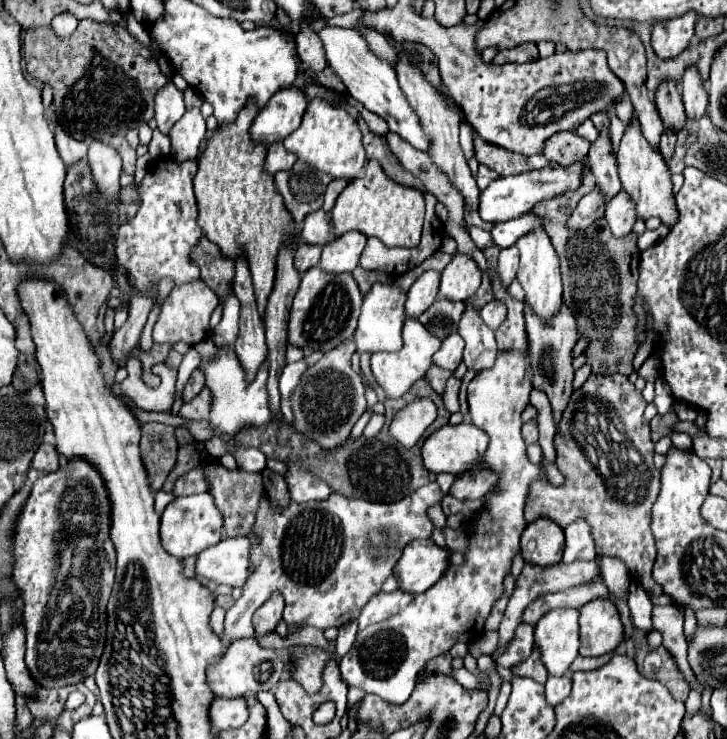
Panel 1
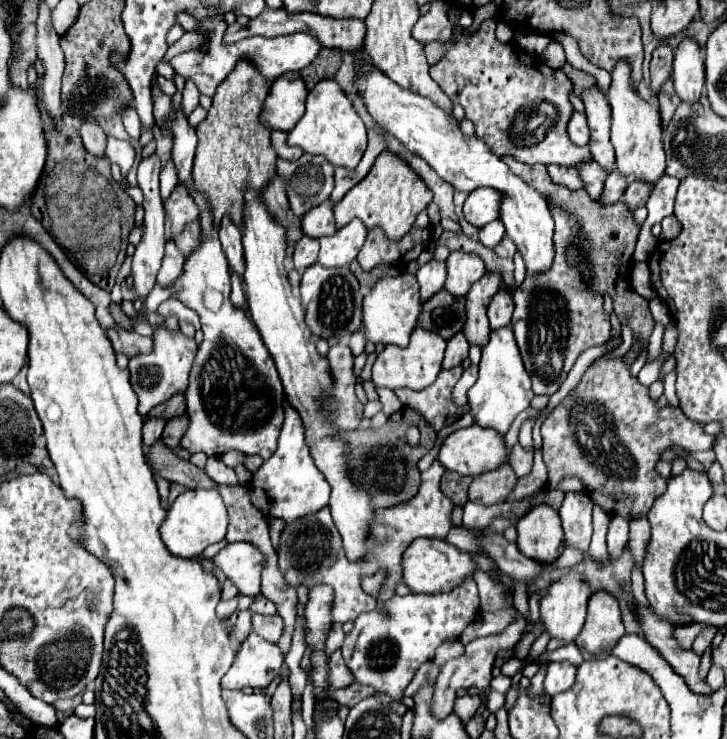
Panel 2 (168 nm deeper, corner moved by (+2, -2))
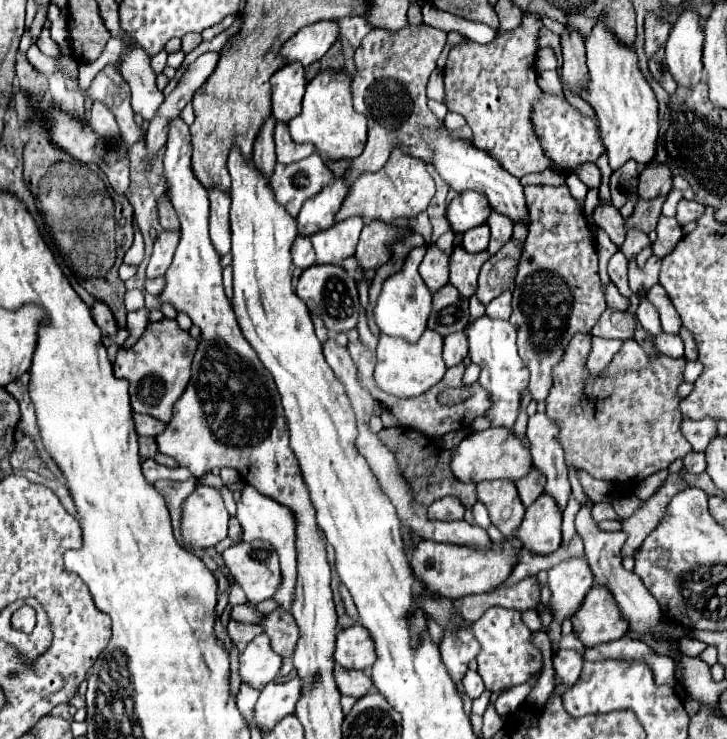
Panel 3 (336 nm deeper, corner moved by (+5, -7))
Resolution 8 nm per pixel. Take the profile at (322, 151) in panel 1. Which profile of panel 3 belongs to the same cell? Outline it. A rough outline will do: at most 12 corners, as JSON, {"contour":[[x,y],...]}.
{"contour":[[321,71],[303,111],[289,121],[295,143],[323,159],[355,159],[367,119],[353,109],[351,77]]}

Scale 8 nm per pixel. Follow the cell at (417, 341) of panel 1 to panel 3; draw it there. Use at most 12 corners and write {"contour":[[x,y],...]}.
{"contour":[[379,335],[375,383],[417,397],[447,371],[443,337]]}

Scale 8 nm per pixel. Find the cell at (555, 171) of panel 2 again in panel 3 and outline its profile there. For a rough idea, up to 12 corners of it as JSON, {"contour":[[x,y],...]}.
{"contour":[[527,185],[519,357],[543,401],[605,311],[599,255],[567,185]]}

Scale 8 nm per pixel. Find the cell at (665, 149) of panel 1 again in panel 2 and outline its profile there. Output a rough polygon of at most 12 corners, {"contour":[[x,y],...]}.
{"contour":[[672,82],[662,86],[660,118],[662,126],[670,124],[680,98],[674,92]]}

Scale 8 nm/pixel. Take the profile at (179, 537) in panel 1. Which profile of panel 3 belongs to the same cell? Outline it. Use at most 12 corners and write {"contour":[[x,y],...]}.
{"contour":[[199,485],[183,505],[181,533],[191,547],[227,537],[219,489]]}

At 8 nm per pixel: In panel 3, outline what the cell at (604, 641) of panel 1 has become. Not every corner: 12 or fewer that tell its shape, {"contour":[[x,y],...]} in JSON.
{"contour":[[597,585],[571,621],[589,647],[629,629],[611,591]]}

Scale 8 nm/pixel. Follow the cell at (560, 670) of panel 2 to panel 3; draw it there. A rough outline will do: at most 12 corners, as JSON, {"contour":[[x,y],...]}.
{"contour":[[559,649],[553,667],[565,685],[575,685],[583,657],[573,649]]}

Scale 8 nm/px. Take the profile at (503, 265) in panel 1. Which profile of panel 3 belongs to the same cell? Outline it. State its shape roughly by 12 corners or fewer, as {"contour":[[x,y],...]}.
{"contour":[[491,211],[487,225],[493,255],[511,239],[513,223],[505,215]]}

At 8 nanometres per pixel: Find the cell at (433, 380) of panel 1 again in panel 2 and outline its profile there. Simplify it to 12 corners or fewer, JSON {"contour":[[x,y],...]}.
{"contour":[[462,366],[441,370],[422,390],[394,390],[436,428],[454,424],[466,408],[452,402]]}

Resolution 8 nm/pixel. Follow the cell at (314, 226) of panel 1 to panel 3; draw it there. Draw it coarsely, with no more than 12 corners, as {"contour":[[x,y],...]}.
{"contour":[[335,179],[303,203],[299,235],[313,235],[335,223],[351,187]]}

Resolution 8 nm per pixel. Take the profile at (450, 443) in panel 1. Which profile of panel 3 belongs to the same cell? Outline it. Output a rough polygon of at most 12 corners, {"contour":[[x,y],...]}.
{"contour":[[489,427],[453,449],[459,481],[517,481],[533,469],[511,429]]}

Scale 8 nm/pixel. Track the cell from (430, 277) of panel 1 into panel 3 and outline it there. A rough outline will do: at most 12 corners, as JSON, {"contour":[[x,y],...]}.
{"contour":[[435,243],[419,265],[431,291],[449,281],[449,255]]}

